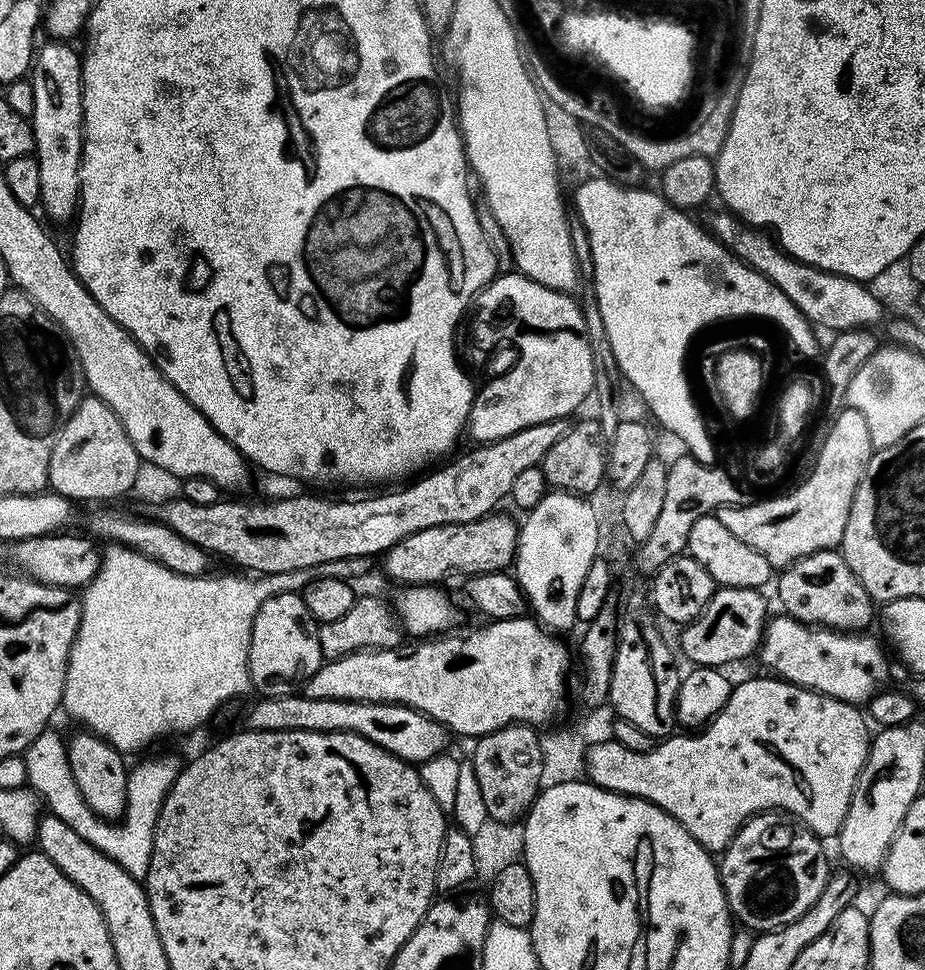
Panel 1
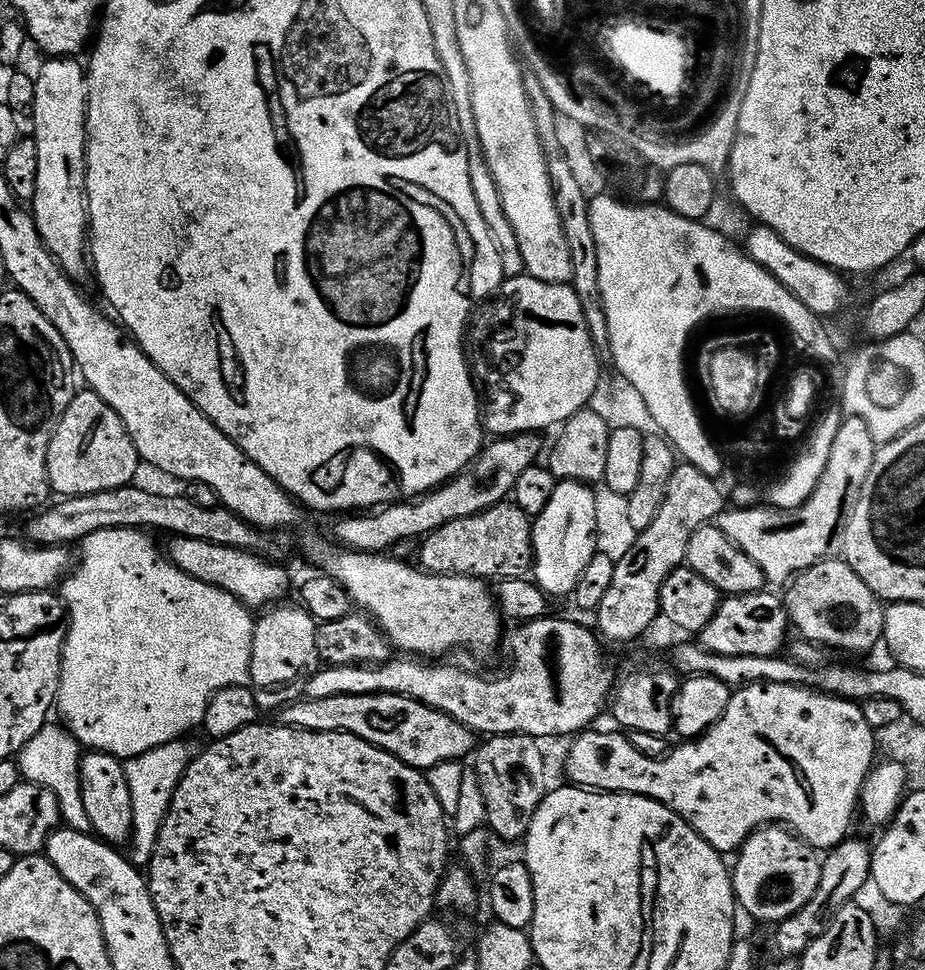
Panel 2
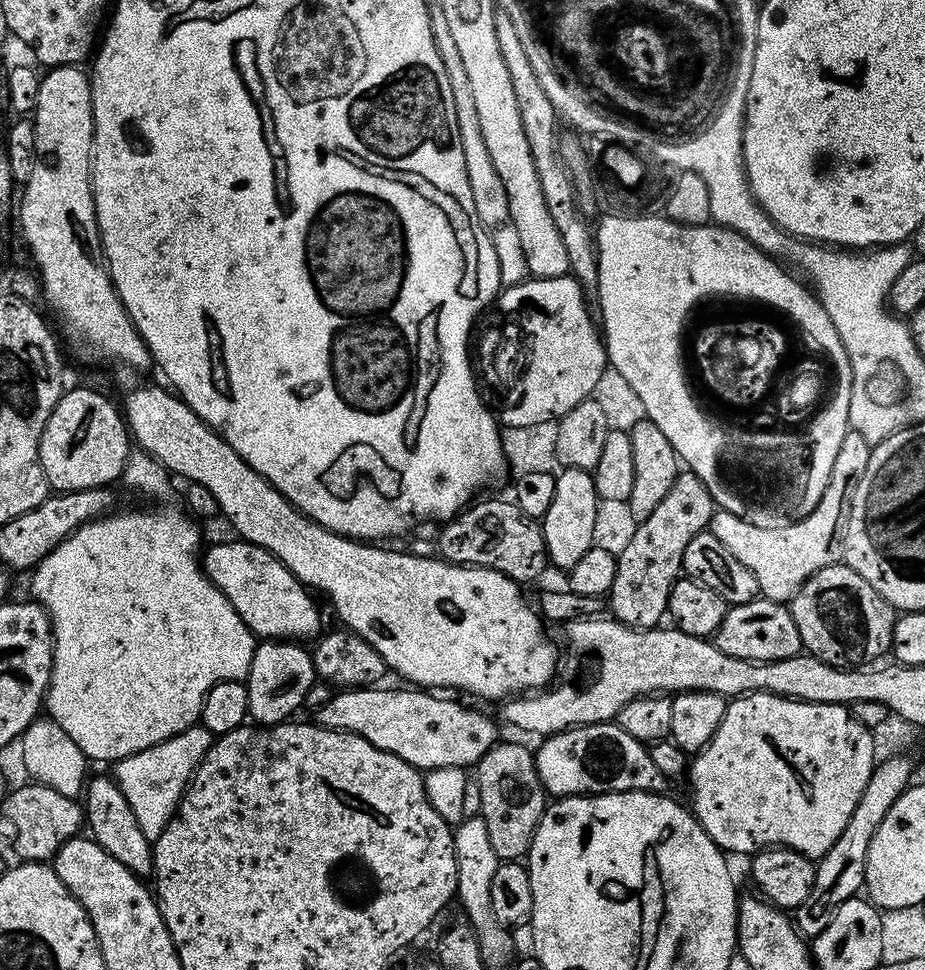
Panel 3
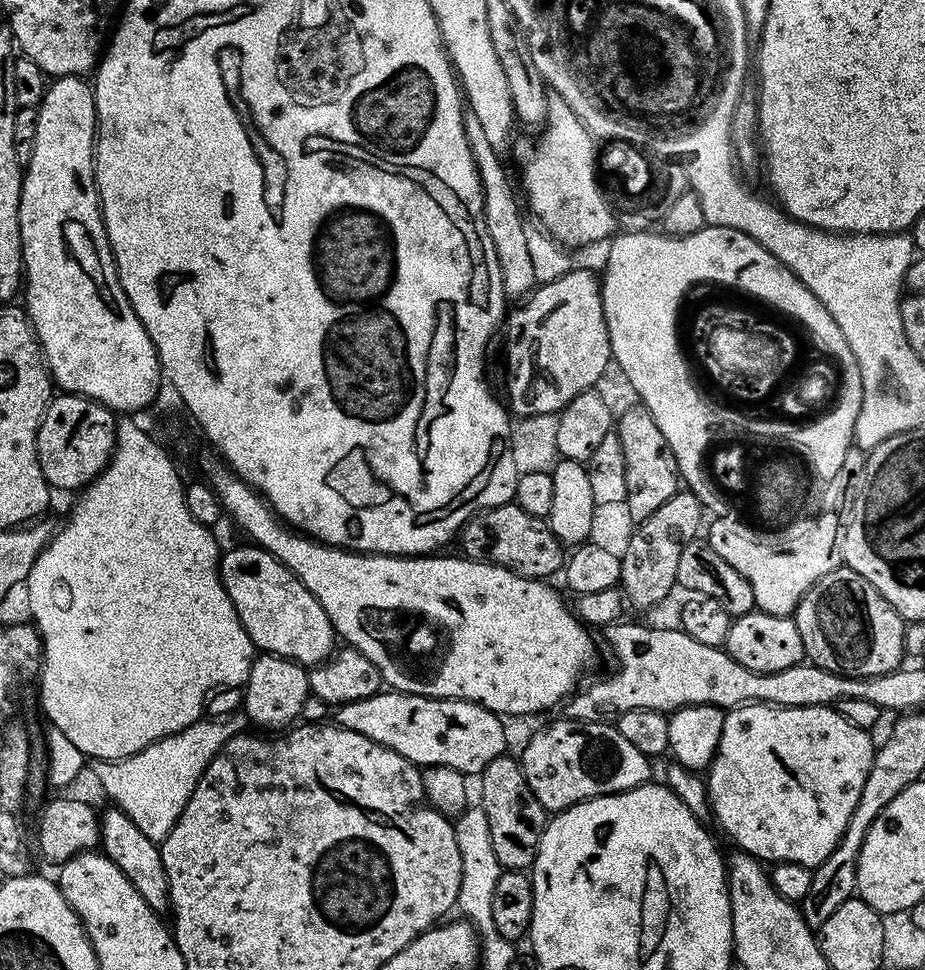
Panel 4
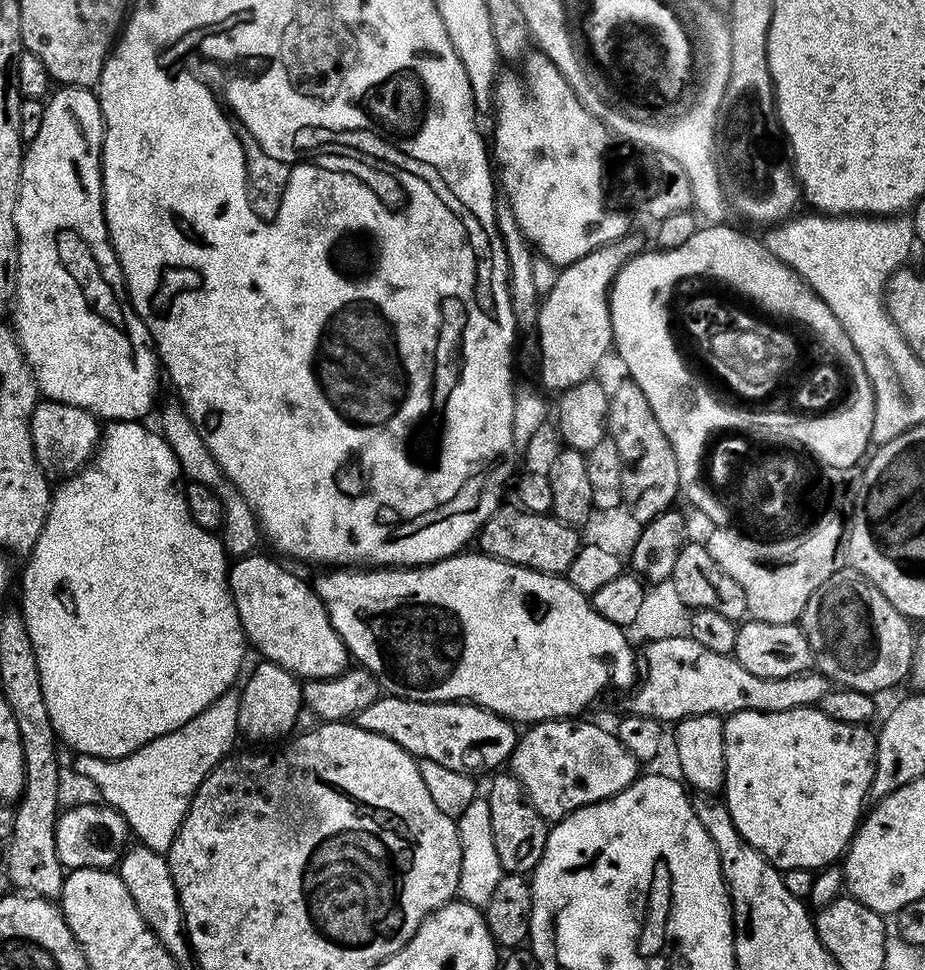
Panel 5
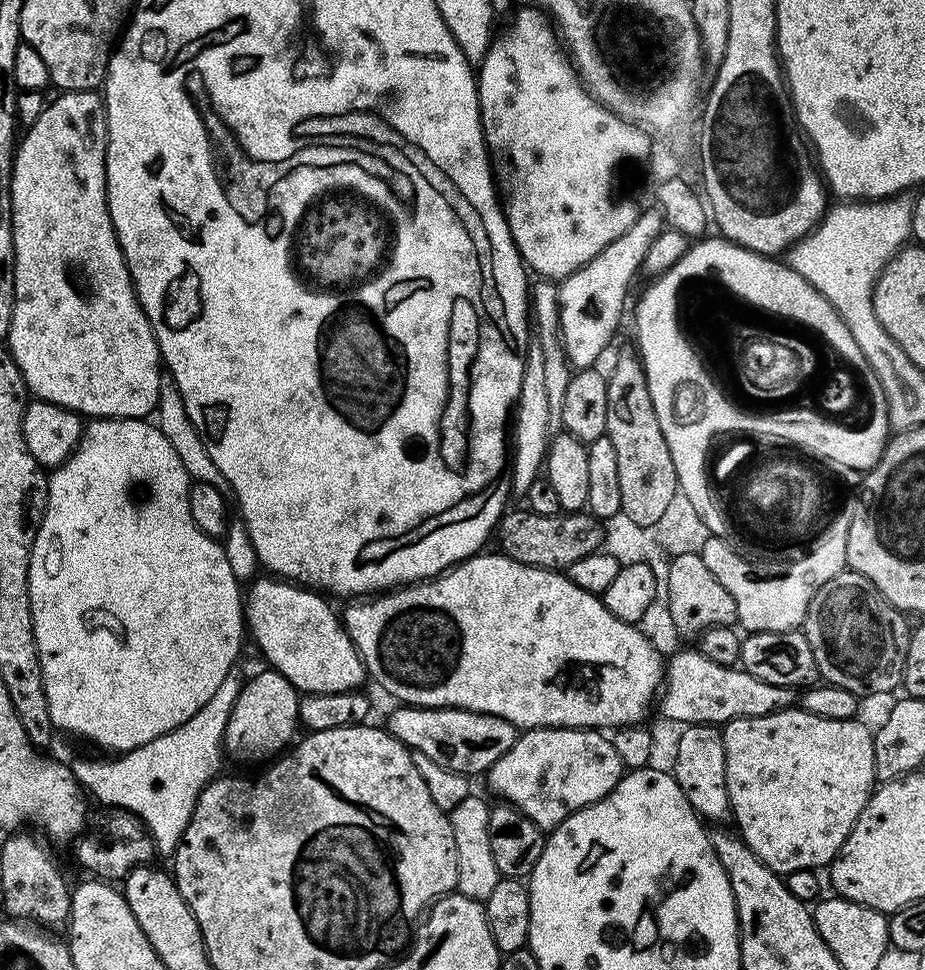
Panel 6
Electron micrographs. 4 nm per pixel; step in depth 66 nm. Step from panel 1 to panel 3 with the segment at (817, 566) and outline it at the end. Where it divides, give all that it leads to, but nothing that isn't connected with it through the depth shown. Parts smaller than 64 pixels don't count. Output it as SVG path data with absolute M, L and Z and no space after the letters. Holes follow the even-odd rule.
M843 562L831 564L818 570L796 592L790 601L794 626L798 626L798 634L803 651L809 656L817 656L822 662L839 668L858 668L871 665L892 646L892 635L897 620L897 613L891 604L862 578L850 566Z

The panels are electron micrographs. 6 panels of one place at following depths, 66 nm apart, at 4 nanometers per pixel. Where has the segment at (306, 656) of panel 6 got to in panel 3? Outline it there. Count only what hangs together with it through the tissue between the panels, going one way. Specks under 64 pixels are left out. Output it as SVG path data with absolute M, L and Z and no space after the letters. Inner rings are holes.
M231 538L224 540L221 544L212 544L203 549L202 567L209 580L226 594L228 601L238 610L242 622L252 635L264 640L291 640L296 642L308 642L319 637L322 632L320 628L320 612L312 601L313 593L305 585L300 583L295 574L281 562L274 554L267 552L262 546L251 544L249 540Z

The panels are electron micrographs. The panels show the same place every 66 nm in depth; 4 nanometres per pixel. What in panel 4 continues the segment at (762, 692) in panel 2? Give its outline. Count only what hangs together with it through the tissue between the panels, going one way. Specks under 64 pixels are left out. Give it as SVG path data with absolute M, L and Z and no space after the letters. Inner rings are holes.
M741 704L731 709L724 717L722 734L718 742L716 757L706 770L706 783L708 787L711 815L720 823L720 828L736 843L735 847L746 852L761 862L775 862L785 864L794 862L813 870L838 846L846 826L850 822L850 814L854 814L854 806L858 806L858 797L862 794L862 786L866 786L866 778L872 769L874 747L869 733L865 729L854 726L842 713L832 706L806 706L805 708L783 708L777 704ZM563 718L545 726L528 740L524 753L519 753L520 768L526 774L526 782L538 802L542 802L545 812L555 814L574 806L583 800L593 800L596 796L609 796L615 792L625 792L637 788L639 784L653 779L650 757L642 754L628 739L618 734L615 723L599 720L574 720Z

